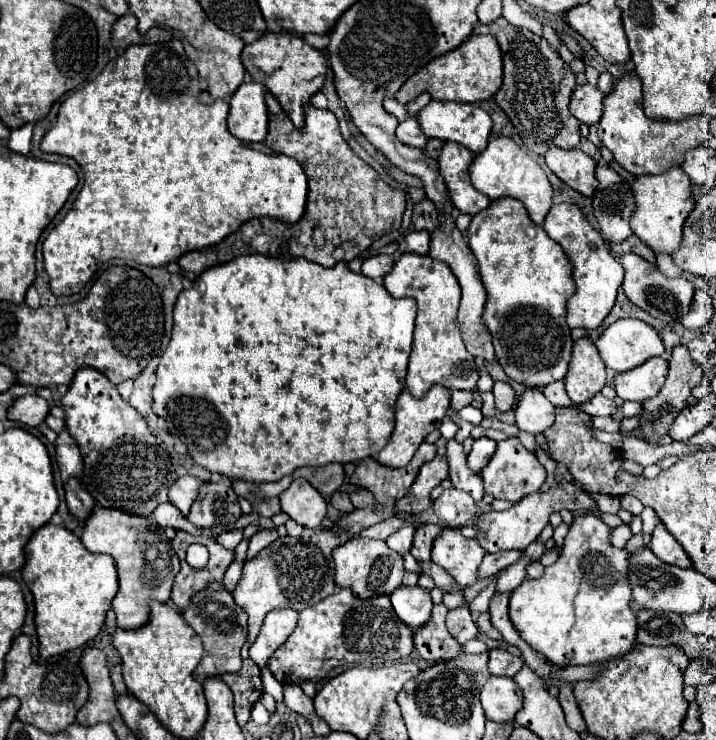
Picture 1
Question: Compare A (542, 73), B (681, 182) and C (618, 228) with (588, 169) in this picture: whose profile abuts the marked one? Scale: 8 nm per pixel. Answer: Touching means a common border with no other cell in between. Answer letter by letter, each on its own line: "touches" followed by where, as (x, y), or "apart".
A: touches (559, 147)
B: apart
C: touches (596, 179)

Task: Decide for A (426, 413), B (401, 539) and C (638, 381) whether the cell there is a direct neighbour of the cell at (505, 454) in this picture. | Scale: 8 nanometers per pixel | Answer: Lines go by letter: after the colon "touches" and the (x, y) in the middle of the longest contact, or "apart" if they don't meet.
A: apart
B: apart
C: apart

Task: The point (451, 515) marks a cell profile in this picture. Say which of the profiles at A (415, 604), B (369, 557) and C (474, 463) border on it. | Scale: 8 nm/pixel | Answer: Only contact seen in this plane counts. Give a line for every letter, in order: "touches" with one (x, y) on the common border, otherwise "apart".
A: apart
B: apart
C: apart

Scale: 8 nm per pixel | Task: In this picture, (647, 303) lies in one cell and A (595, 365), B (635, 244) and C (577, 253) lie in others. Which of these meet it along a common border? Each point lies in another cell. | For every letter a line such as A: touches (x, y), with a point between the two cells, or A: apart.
A: apart
B: touches (638, 255)
C: touches (623, 268)

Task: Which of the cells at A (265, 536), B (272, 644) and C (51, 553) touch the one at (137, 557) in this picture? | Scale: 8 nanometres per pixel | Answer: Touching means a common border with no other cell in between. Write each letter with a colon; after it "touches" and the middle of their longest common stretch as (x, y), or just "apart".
A: apart
B: apart
C: touches (114, 563)

